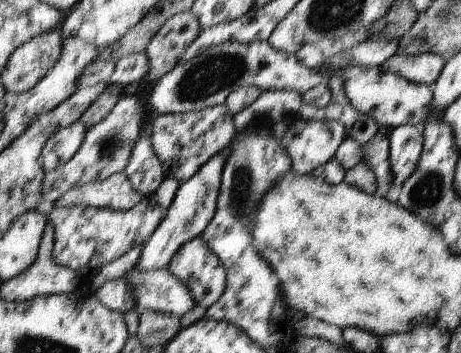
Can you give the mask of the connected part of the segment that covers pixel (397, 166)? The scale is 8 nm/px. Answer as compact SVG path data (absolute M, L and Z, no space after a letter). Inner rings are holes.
M410 123L397 126L389 134L390 168L394 174L392 182L395 193L401 188L406 179L414 172L424 142L423 129L425 125L411 125Z

